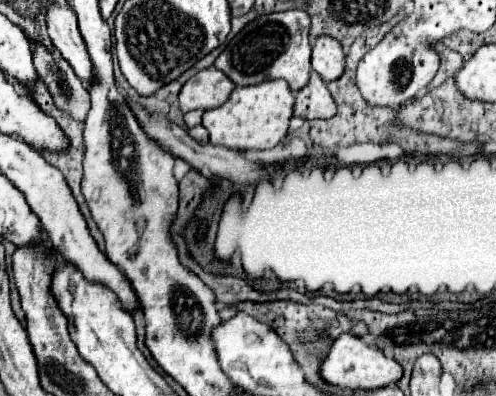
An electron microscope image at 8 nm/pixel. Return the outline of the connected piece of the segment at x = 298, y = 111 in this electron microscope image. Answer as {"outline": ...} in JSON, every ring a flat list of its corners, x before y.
{"outline":[[312,72,310,82,298,90,296,94,296,104,294,104,294,116,304,118,304,120,314,120,314,118,332,118,336,114,336,104,326,88,326,82]]}

